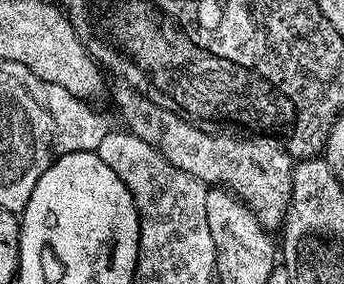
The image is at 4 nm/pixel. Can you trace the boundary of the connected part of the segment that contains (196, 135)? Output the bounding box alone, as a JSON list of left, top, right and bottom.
[115,85,295,233]

